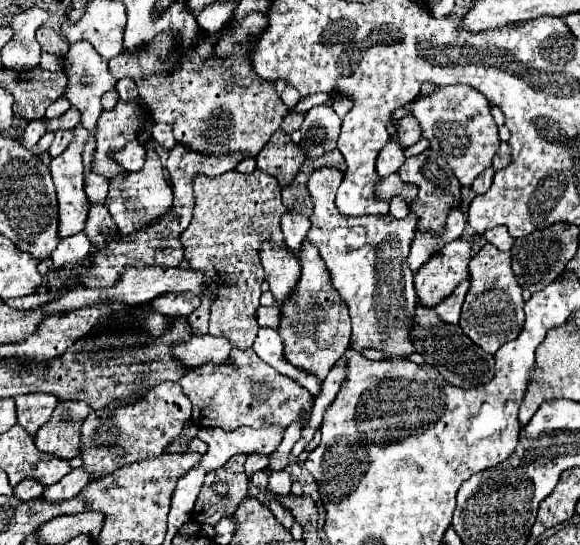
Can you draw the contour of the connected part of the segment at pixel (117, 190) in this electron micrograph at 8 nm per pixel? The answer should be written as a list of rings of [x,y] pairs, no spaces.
[[[143,142],[143,144],[147,148],[145,166],[139,172],[133,172],[129,176],[117,176],[115,180],[109,182],[109,194],[107,194],[105,206],[111,212],[121,236],[139,232],[143,228],[149,228],[155,220],[163,218],[173,206],[173,190],[171,190],[171,186],[167,182],[167,176],[165,176],[165,170],[161,166],[161,160],[149,148],[147,142]]]

